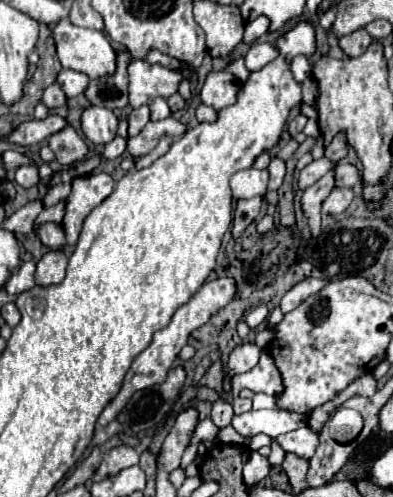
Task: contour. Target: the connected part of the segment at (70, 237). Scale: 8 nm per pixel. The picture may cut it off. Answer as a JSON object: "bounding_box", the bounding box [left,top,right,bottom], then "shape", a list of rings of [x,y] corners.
{"bounding_box":[63,173,115,247],"shape":[[[91,173],[85,177],[77,177],[71,183],[71,193],[65,201],[65,217],[63,231],[69,247],[75,247],[79,233],[83,229],[85,217],[107,197],[111,195],[115,181],[107,173]]]}

